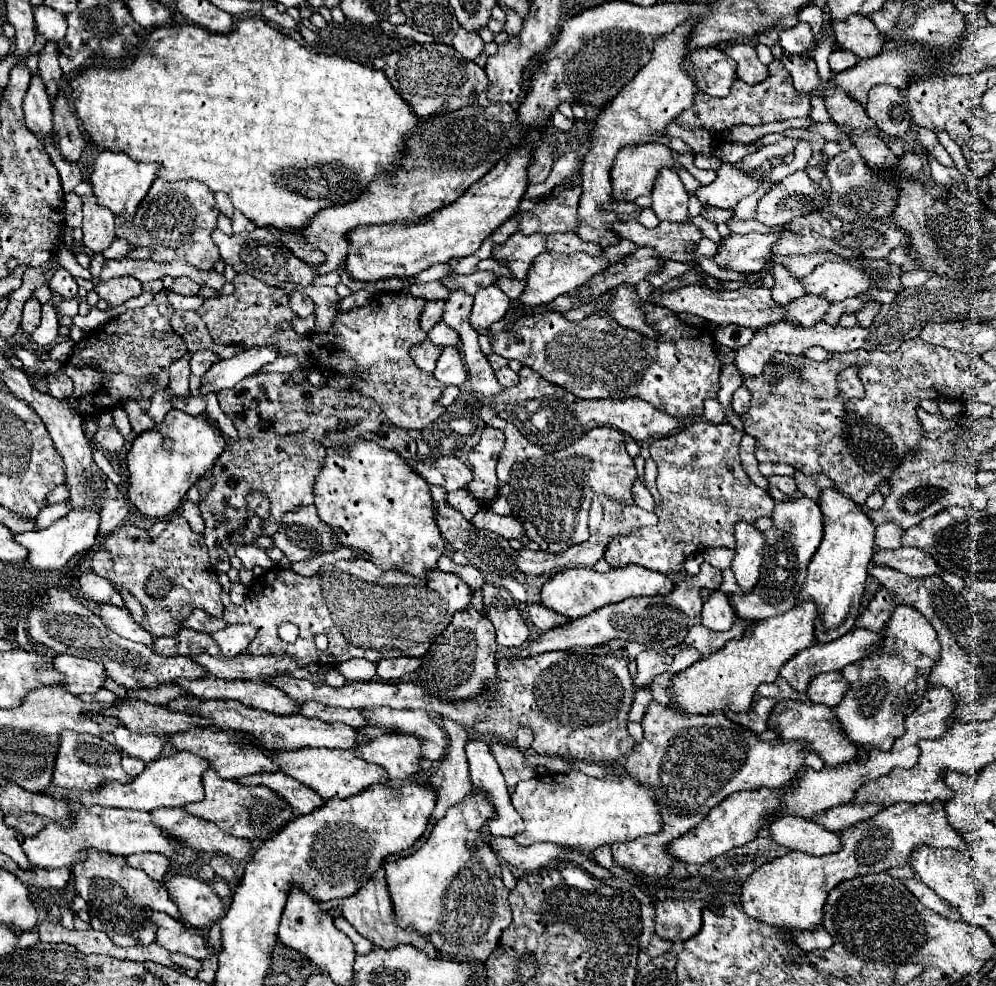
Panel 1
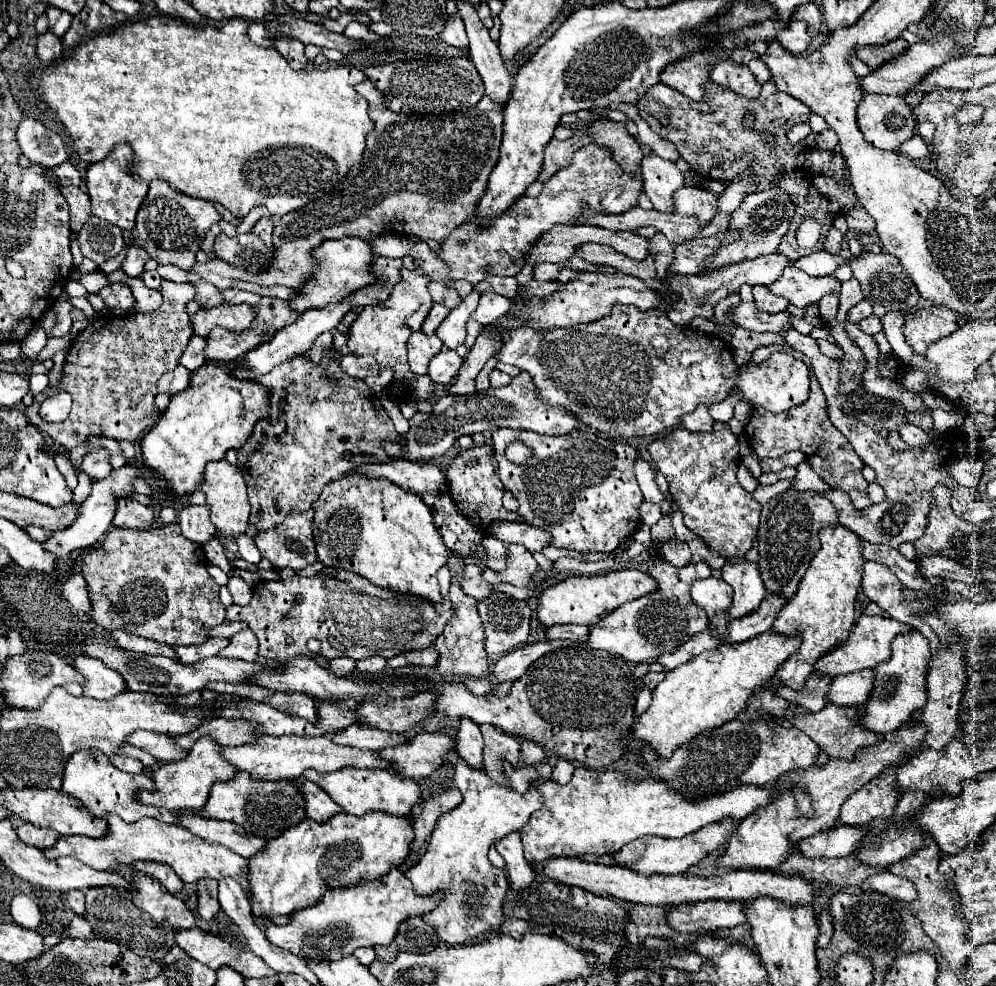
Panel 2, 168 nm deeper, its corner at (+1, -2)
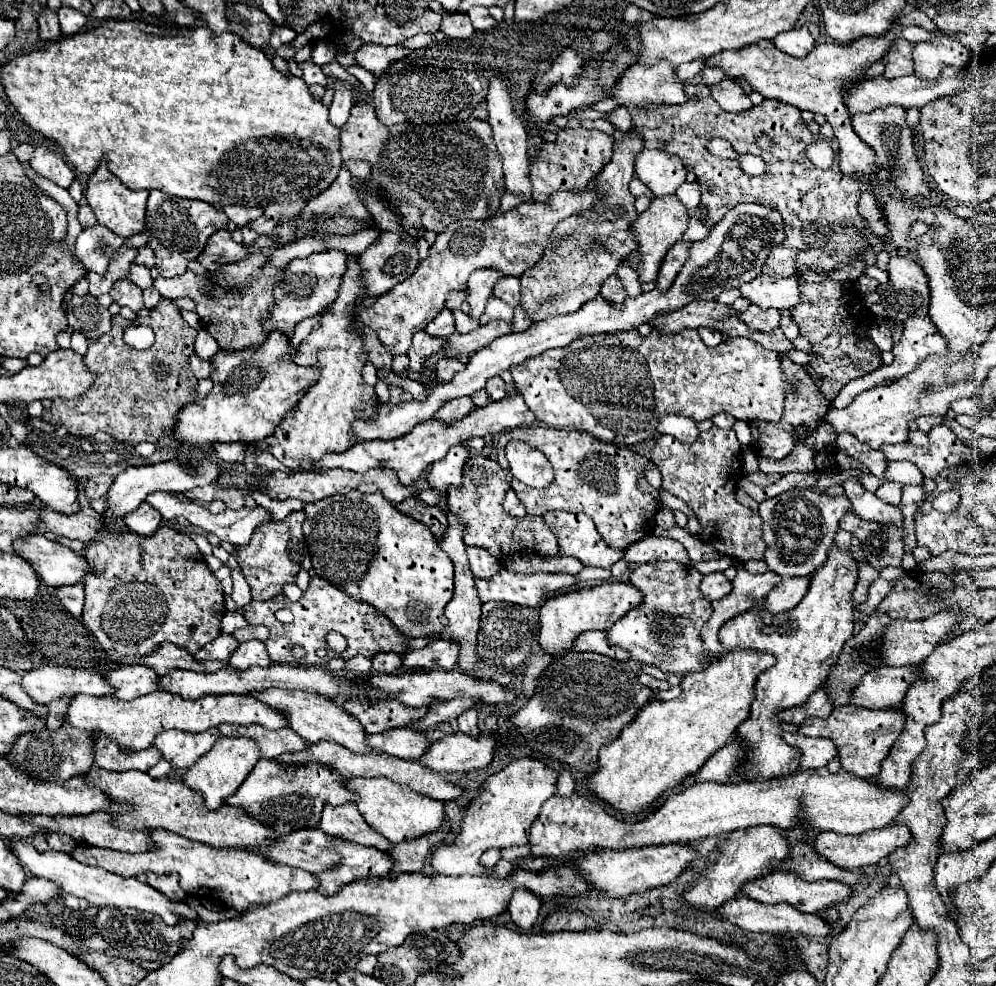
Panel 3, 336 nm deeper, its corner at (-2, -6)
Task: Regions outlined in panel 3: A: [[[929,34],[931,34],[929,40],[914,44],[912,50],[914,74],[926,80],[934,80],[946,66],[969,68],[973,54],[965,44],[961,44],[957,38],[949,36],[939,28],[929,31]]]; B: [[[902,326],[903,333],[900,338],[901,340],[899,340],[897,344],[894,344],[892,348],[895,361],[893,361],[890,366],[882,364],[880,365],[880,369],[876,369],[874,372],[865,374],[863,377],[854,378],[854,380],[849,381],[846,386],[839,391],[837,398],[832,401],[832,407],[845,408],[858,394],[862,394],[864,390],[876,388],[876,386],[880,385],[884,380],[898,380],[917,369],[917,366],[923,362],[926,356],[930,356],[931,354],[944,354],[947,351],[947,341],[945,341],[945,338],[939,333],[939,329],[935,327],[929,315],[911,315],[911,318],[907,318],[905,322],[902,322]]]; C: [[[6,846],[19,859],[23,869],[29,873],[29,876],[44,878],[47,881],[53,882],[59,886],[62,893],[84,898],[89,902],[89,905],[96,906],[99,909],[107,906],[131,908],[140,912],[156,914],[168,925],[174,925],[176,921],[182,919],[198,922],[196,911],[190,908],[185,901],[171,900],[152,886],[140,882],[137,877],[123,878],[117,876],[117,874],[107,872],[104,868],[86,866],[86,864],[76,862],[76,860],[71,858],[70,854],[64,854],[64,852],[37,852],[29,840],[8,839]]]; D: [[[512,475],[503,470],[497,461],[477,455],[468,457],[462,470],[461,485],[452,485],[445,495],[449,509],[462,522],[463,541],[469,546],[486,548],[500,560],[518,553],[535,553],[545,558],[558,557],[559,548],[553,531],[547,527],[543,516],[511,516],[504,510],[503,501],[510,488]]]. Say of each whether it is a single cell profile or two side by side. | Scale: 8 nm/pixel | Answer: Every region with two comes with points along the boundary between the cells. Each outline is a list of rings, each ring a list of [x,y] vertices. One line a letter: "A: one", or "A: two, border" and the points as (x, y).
A: one
B: one
C: one
D: one

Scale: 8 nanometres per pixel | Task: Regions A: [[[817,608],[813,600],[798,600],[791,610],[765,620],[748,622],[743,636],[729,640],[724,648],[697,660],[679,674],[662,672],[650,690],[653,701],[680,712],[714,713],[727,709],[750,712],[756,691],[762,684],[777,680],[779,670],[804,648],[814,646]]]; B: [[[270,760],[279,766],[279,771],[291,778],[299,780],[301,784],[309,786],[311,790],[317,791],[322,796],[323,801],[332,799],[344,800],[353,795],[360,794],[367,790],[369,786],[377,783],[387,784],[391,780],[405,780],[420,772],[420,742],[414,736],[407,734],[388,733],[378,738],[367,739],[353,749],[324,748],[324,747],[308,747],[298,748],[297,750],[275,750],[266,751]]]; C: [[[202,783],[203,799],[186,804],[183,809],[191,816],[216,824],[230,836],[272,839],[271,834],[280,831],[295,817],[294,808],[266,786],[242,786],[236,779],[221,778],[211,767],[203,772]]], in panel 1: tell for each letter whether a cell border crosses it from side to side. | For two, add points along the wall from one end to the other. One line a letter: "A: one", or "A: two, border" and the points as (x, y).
A: two, border (674, 675), (670, 687), (673, 700), (672, 706)
B: two, border (352, 749), (358, 757), (376, 763), (390, 778)
C: one

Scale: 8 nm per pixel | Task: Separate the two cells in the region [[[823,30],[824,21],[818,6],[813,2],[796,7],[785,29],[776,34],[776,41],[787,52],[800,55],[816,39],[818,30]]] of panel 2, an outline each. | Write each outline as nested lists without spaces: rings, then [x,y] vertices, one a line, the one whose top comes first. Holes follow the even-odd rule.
[[[813,2],[796,7],[791,19],[807,23],[807,31],[809,31],[812,39],[818,38],[816,34],[818,34],[818,30],[820,30],[820,26],[823,30],[824,21],[822,14],[818,6]]]
[[[792,19],[789,20],[785,29],[776,34],[775,39],[787,52],[794,55],[802,54],[813,40],[811,35],[809,35],[809,31],[807,31],[807,23]]]

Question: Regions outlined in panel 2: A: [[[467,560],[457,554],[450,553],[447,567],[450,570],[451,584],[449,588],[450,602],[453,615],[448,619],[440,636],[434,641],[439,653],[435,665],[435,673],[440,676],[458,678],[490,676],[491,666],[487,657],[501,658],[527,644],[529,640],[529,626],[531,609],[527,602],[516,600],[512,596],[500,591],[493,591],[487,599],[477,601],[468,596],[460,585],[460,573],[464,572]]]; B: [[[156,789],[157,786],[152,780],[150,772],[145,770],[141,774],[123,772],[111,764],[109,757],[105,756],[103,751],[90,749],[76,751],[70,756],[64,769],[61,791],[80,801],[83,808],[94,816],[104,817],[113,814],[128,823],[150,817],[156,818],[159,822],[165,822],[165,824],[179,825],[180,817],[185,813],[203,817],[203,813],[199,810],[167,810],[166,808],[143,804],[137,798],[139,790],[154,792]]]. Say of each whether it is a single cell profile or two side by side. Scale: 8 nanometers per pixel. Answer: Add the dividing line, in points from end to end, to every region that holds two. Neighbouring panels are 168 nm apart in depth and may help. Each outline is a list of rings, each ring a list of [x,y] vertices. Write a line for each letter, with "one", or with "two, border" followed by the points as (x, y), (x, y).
A: two, border (477, 601), (476, 608), (483, 626), (483, 647), (487, 656)
B: one

